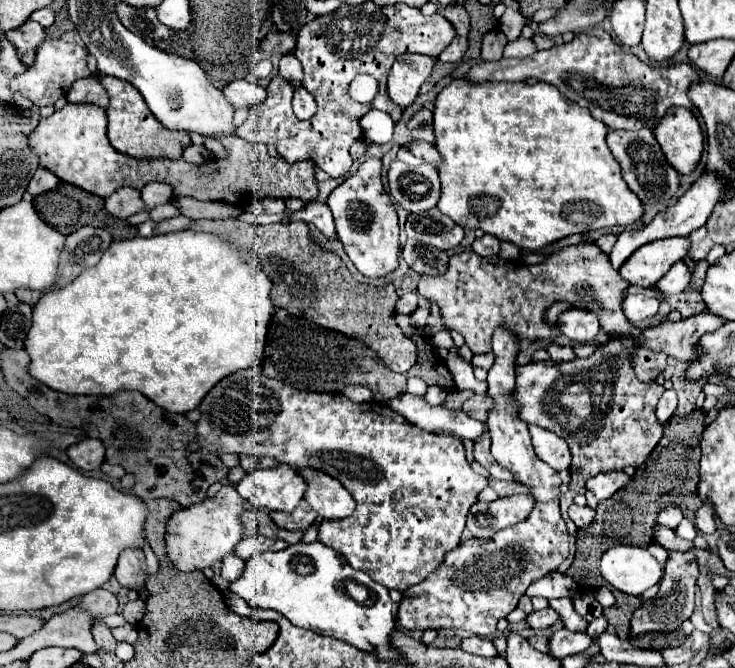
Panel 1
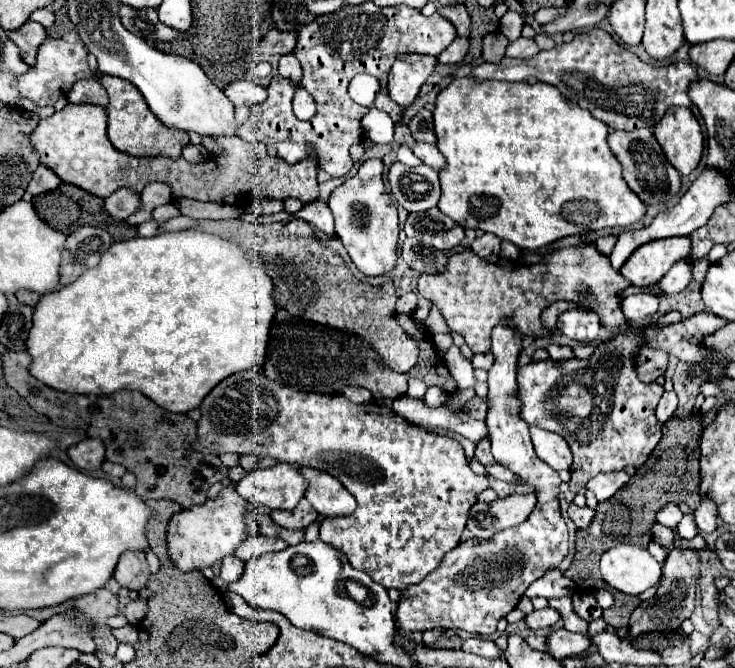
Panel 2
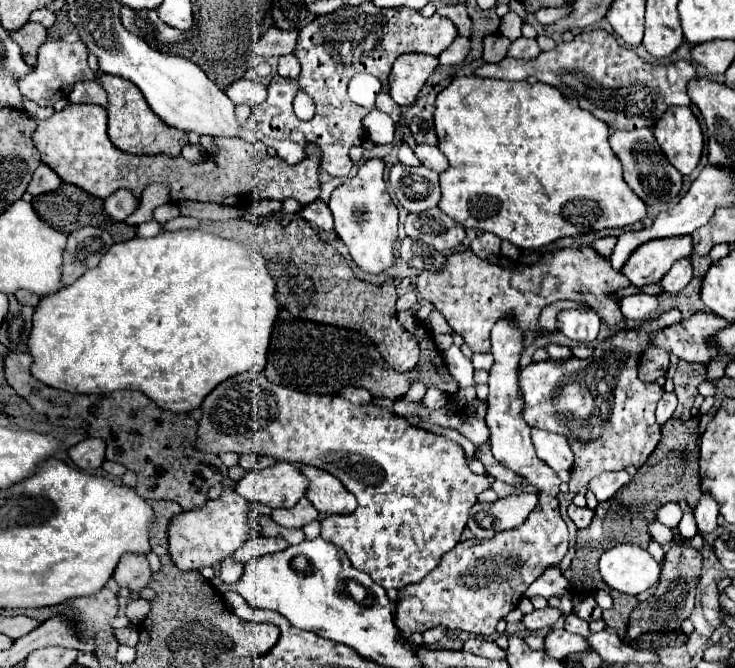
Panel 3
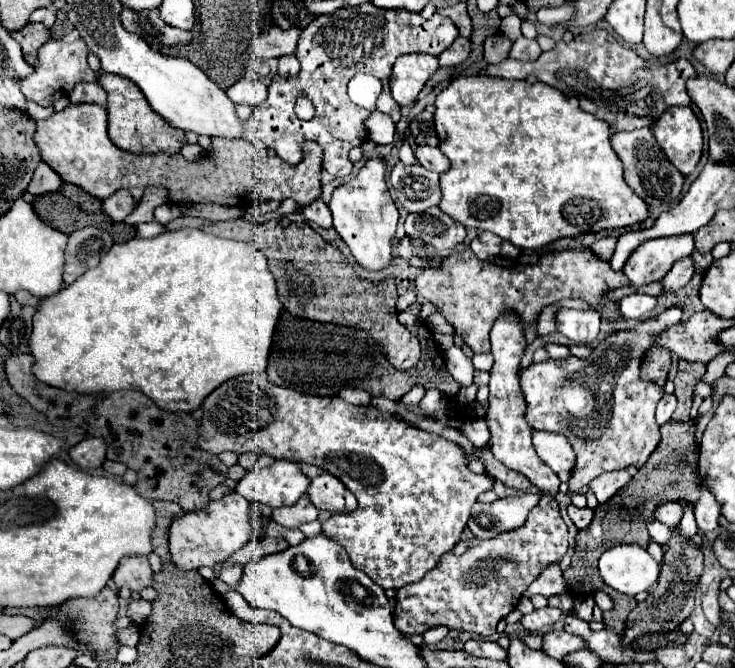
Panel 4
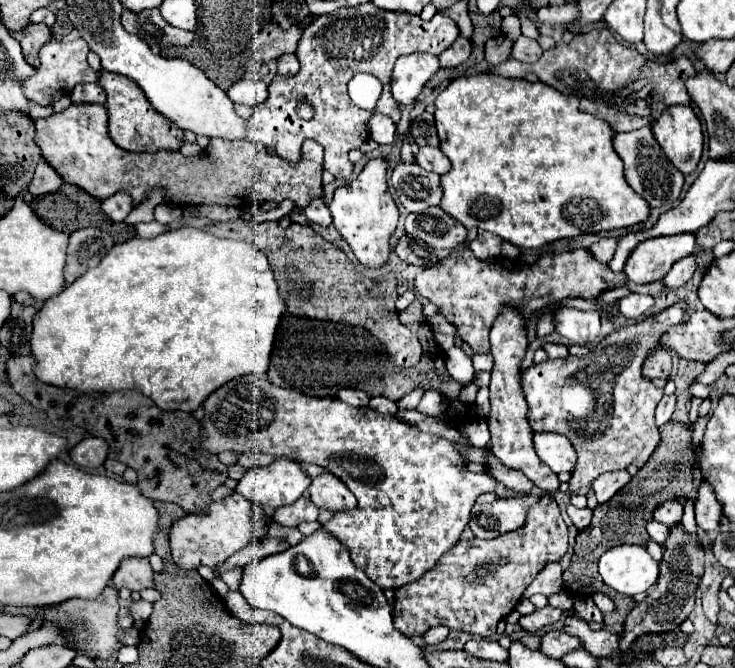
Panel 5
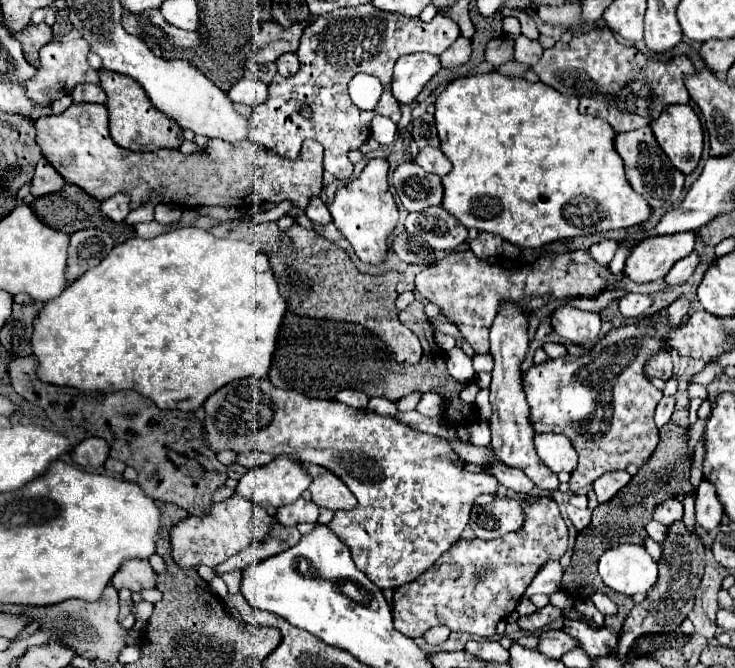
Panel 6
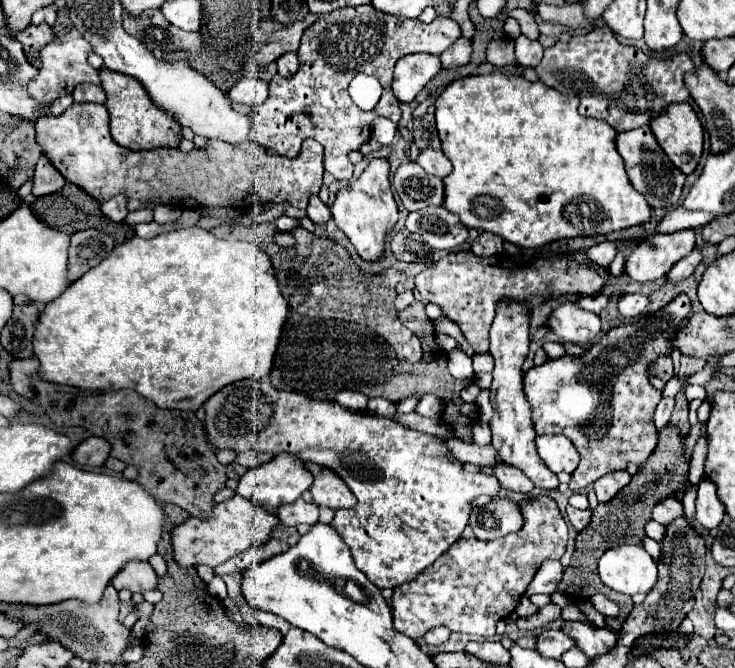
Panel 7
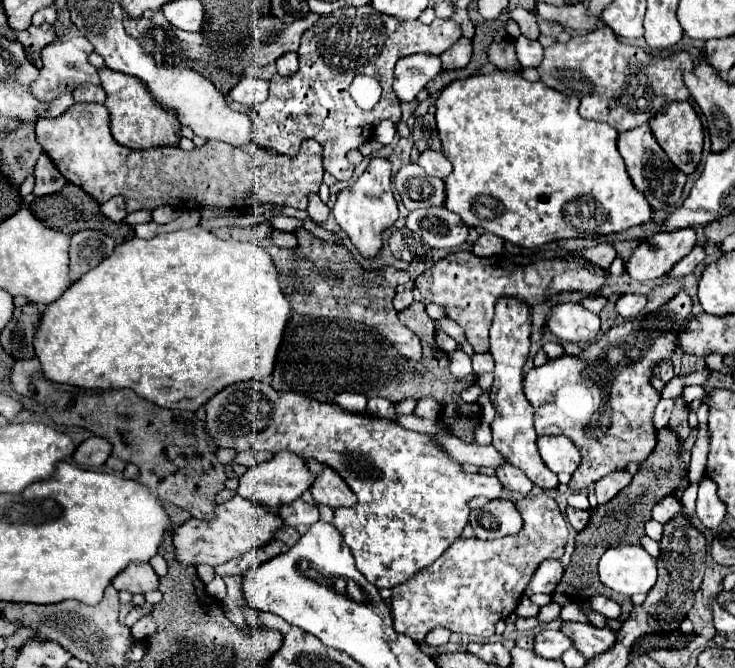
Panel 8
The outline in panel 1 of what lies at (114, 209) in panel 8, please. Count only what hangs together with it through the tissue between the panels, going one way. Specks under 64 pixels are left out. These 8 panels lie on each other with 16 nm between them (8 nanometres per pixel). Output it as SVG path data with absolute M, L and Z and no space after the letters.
M120 188L106 198L106 210L120 220L126 220L128 216L140 212L142 208L144 208L144 202L140 198L140 192L132 188Z

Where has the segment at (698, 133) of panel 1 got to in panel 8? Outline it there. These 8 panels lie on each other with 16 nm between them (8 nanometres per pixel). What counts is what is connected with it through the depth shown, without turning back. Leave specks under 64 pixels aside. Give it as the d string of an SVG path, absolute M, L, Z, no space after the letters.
M684 100L684 102L664 104L664 108L650 120L650 130L676 168L680 168L684 174L692 174L696 170L700 156L702 156L704 128L702 128L702 122L700 122L696 110L690 106L690 102Z

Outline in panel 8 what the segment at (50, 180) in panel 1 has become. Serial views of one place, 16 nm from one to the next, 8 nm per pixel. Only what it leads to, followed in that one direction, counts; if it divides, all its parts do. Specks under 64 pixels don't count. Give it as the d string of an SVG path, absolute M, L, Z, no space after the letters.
M42 152L42 156L38 158L36 170L36 186L34 186L34 196L48 196L48 194L56 194L60 192L68 180L62 176L62 172L54 166L54 162L50 160L50 156L46 152Z

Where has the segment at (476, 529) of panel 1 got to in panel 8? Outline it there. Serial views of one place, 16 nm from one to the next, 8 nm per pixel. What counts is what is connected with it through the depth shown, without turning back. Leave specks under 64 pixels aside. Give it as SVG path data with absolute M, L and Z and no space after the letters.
M490 500L484 508L470 512L470 524L478 538L496 540L522 530L522 518L508 500Z

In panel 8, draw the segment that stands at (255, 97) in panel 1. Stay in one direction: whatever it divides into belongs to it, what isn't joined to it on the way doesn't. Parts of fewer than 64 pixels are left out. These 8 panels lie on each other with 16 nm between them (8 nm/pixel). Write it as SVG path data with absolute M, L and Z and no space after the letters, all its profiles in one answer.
M242 76L240 82L230 90L230 100L246 104L246 106L254 106L264 102L268 96L268 80L262 76Z

